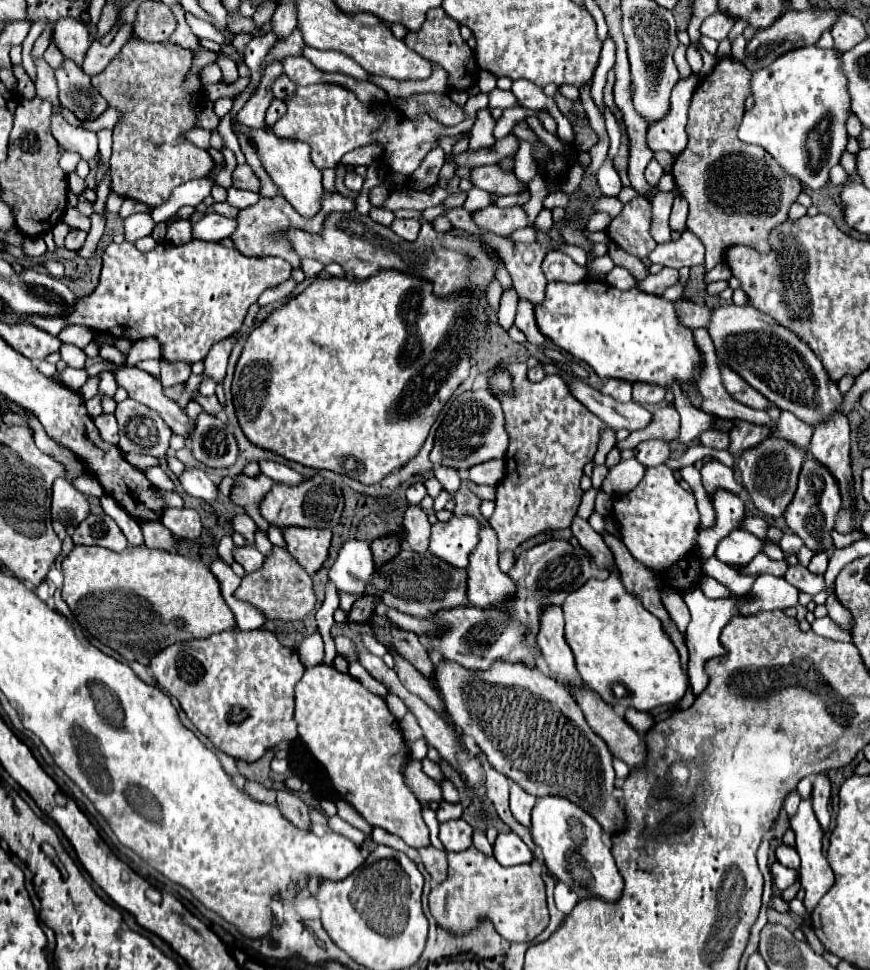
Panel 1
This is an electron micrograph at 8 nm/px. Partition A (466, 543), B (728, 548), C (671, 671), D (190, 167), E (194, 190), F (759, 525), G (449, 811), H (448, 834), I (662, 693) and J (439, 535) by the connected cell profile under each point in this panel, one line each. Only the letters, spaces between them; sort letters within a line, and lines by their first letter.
A J
B
C I
D
E
F
G
H

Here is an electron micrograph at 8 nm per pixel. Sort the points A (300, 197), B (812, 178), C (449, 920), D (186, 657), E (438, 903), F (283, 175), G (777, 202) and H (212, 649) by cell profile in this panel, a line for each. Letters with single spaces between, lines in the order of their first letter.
A F
B
C E
D H
G

